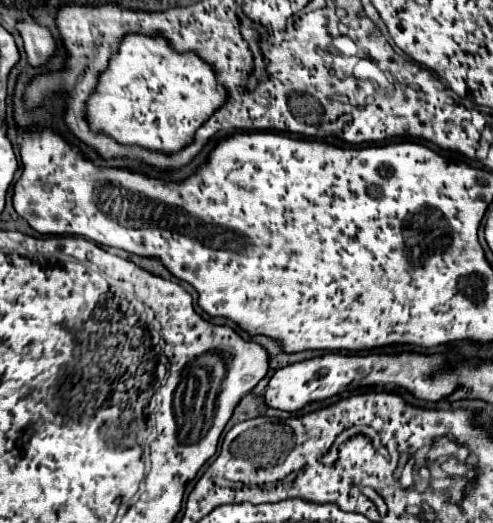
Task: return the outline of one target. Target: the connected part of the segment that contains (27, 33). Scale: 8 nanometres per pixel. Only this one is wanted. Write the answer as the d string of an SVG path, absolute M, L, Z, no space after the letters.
M18 21L16 29L24 39L28 65L40 67L40 65L48 63L56 51L56 41L54 41L52 33L46 27L38 25L36 21Z

